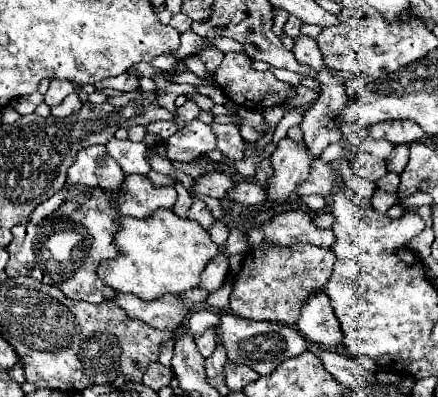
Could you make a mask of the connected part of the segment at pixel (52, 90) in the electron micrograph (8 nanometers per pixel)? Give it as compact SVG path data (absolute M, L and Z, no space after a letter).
M52 79L52 81L50 81L50 87L48 87L48 93L44 95L44 99L46 99L46 103L48 103L50 107L54 107L54 105L62 103L62 99L64 99L66 95L70 95L72 91L74 91L74 83L70 83L70 81L60 81L60 79Z

